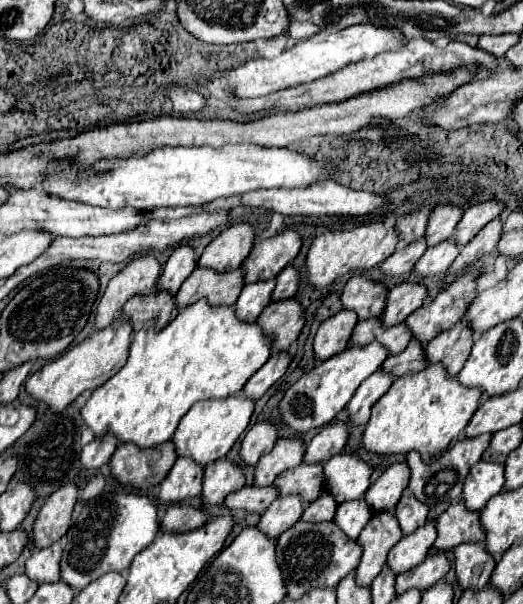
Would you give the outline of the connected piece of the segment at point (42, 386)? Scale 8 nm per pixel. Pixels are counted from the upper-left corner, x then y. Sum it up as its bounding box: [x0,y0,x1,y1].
[25,320,133,414]

